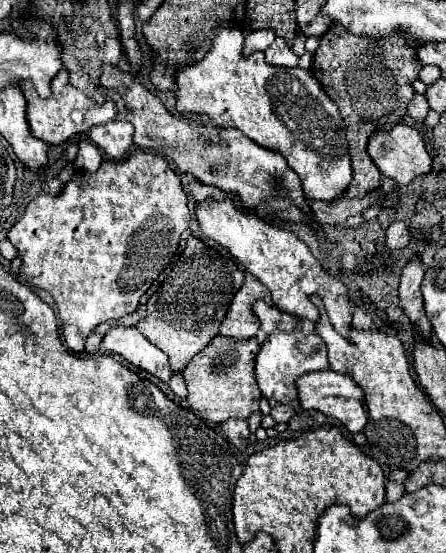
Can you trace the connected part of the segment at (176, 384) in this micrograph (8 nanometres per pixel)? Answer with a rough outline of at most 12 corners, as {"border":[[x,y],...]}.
{"border":[[172,372],[168,386],[176,396],[186,398],[186,382]]}

